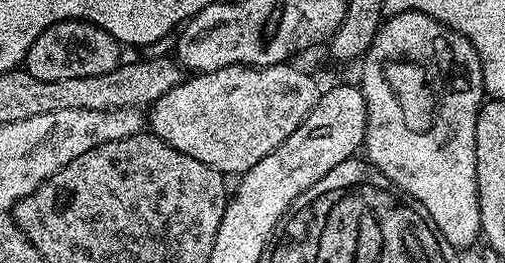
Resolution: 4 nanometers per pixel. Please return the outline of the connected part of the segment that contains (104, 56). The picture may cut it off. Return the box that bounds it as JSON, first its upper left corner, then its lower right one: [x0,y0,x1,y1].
[25,21,121,81]

